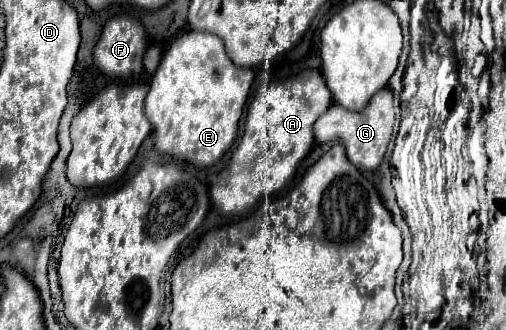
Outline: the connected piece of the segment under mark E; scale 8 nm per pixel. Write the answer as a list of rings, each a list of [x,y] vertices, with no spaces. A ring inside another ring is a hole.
[[[187,32],[171,42],[145,100],[159,154],[185,160],[197,168],[213,166],[235,142],[239,118],[253,82],[251,68],[237,68],[225,54],[223,40],[211,32]]]

